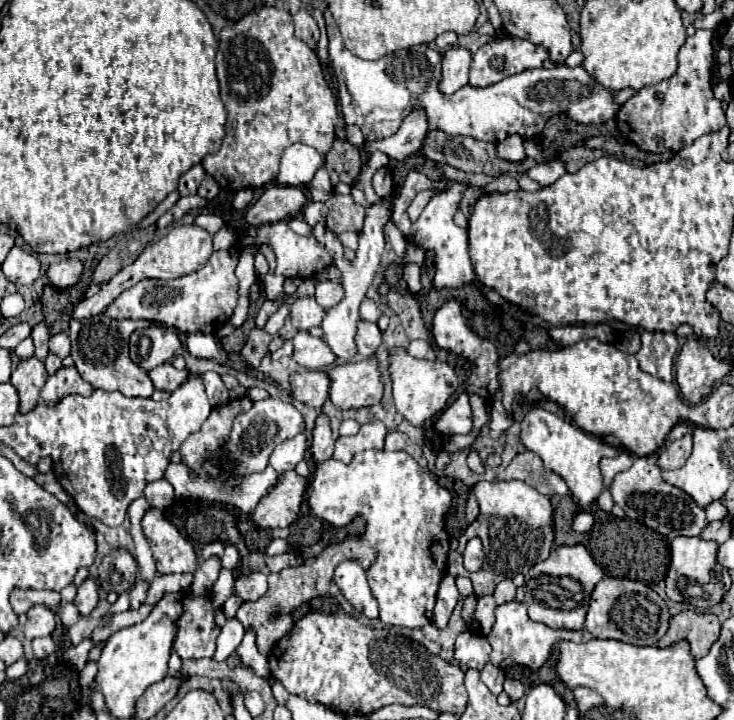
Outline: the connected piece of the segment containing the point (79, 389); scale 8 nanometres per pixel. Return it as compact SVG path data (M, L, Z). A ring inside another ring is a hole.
M60 368L56 374L48 378L40 392L40 400L44 404L56 404L62 400L62 396L68 394L80 394L80 396L90 396L94 388L78 374L76 368Z

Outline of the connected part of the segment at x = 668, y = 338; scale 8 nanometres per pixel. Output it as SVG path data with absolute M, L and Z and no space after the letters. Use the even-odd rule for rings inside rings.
M642 332L642 348L636 352L640 370L664 382L672 382L678 340L672 332Z

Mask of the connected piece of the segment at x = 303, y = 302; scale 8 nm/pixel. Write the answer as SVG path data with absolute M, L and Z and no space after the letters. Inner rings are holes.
M300 298L290 308L292 324L298 330L310 330L314 326L320 326L324 316L326 316L326 310L322 306L318 306L318 302L314 298Z

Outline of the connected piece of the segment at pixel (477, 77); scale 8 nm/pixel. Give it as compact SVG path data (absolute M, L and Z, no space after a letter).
M516 36L494 38L492 42L480 46L480 50L474 54L474 60L470 66L470 84L494 84L526 68L542 68L542 62L546 58L548 58L546 48L536 46L524 38L516 38Z

